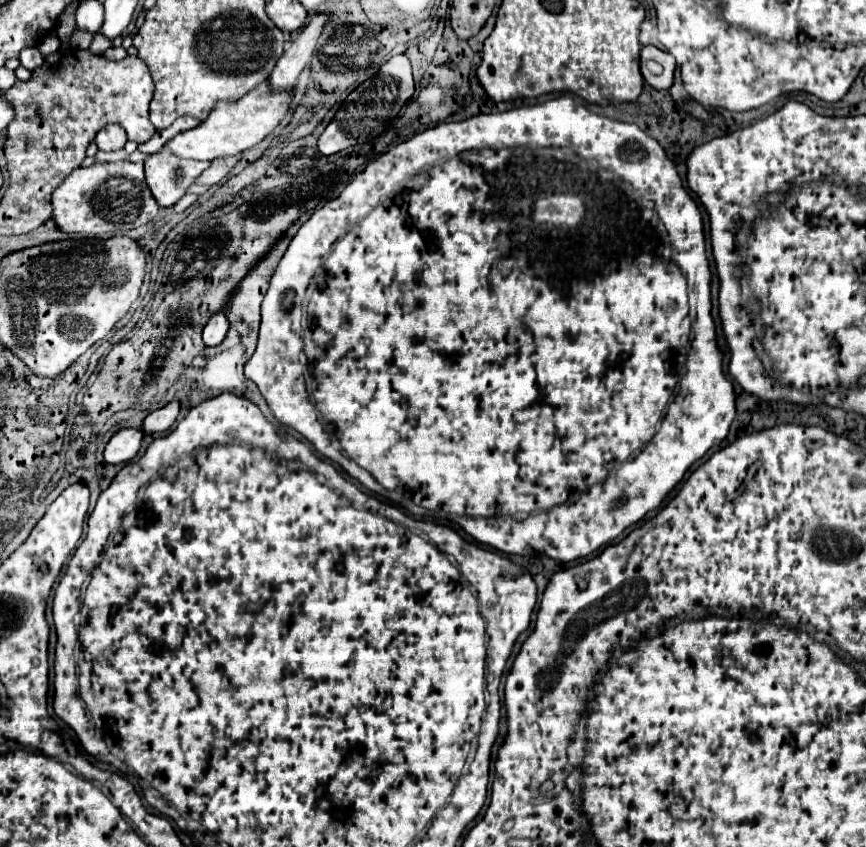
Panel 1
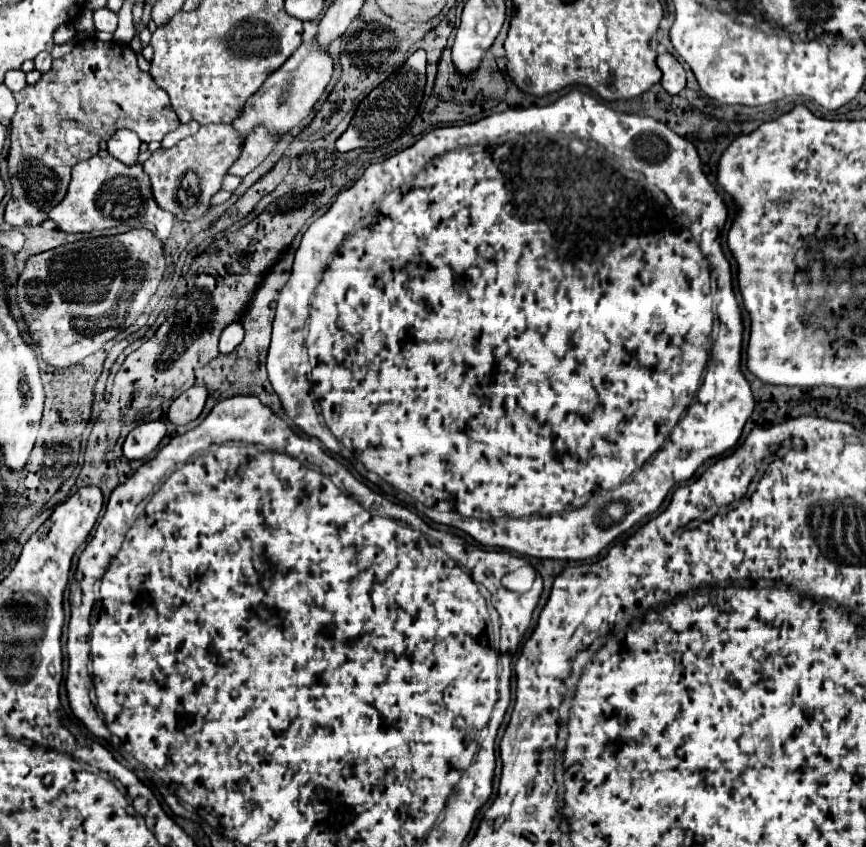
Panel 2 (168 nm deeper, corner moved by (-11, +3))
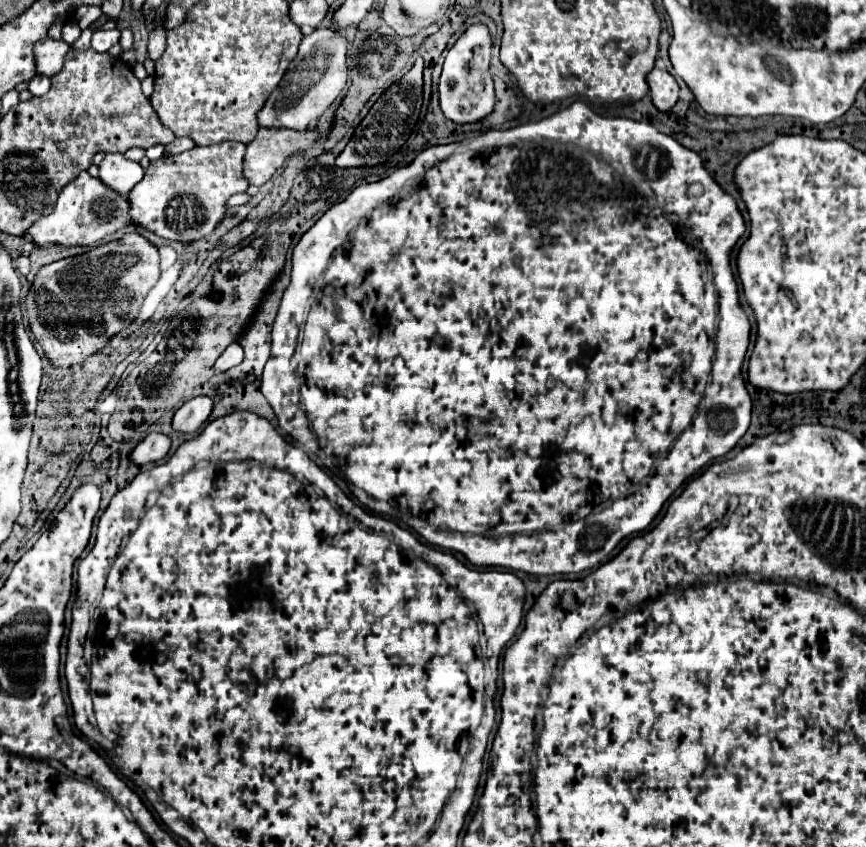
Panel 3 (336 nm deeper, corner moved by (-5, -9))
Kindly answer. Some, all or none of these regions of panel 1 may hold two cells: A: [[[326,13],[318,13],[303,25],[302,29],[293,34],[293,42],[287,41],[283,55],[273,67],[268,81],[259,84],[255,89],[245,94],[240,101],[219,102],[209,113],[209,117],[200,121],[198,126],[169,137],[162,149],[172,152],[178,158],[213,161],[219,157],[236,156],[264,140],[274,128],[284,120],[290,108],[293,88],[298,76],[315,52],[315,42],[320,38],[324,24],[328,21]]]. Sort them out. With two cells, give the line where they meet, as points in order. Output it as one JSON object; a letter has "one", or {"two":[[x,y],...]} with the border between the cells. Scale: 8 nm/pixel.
{"A":{"two":[[268,81],[269,86],[277,92],[289,88],[292,89]]}}

